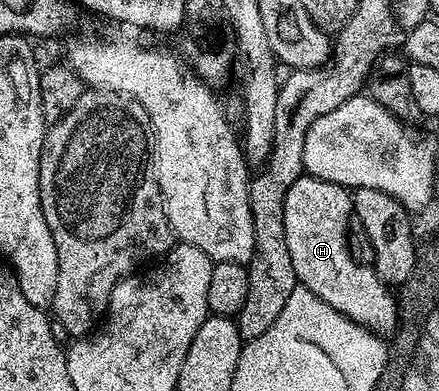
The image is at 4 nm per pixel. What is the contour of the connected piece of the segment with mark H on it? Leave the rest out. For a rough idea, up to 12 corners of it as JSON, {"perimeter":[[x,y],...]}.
{"perimeter":[[321,178],[286,192],[297,283],[372,333],[398,298],[348,247],[352,195]]}

